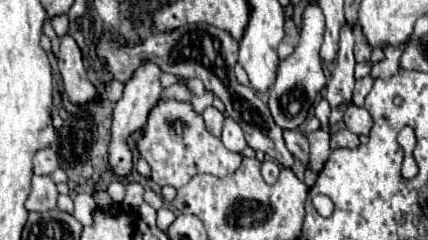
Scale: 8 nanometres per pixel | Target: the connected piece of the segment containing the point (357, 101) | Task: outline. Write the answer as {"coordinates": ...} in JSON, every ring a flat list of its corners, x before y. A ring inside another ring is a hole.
{"coordinates":[[369,75,368,77,358,79,355,82,353,90,352,102,357,106,363,106,365,98,373,87,374,79]]}

